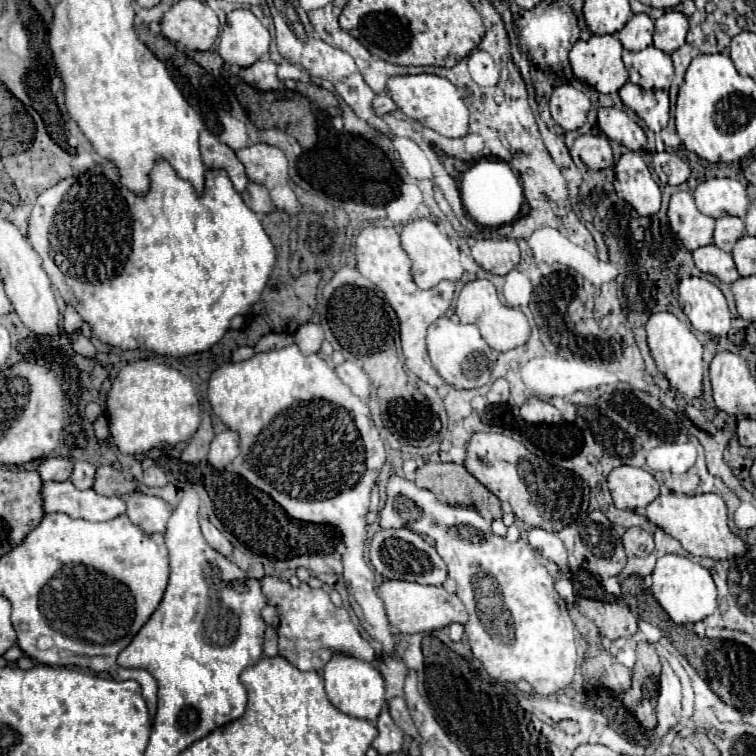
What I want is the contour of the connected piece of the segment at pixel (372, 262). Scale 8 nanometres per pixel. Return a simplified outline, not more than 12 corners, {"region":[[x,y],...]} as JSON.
{"region":[[362,227],[358,271],[400,319],[406,367],[436,389],[426,329],[448,311],[454,283],[428,291],[410,275],[400,227]]}

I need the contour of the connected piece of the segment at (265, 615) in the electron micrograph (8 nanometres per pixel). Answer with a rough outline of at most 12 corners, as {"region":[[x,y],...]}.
{"region":[[274,605],[262,609],[262,619],[278,627],[280,615]]}

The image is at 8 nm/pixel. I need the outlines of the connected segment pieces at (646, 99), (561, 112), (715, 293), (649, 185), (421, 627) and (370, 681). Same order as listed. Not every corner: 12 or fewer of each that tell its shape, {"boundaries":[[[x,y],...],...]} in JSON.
{"boundaries":[[[634,83],[620,89],[622,103],[660,133],[670,119],[662,89]],[[572,85],[550,97],[552,119],[566,131],[584,125],[590,99]],[[704,277],[678,285],[678,303],[692,327],[730,331],[724,293]],[[638,153],[615,163],[616,193],[648,217],[662,191]],[[384,581],[378,595],[398,633],[468,621],[444,587]],[[336,651],[324,667],[332,705],[376,723],[386,707],[372,663]]]}

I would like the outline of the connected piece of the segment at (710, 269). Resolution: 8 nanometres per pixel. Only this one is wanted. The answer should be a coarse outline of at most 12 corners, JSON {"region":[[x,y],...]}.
{"region":[[714,243],[696,249],[700,271],[728,285],[740,277],[732,255]]}

